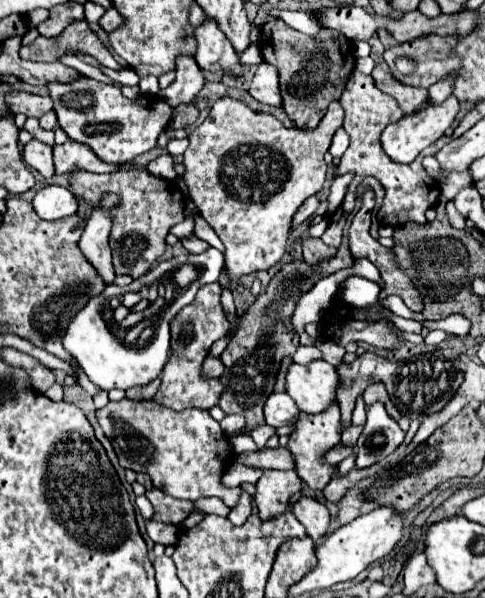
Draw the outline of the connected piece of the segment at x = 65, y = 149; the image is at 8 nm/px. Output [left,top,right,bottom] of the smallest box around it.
[54,140,132,174]

